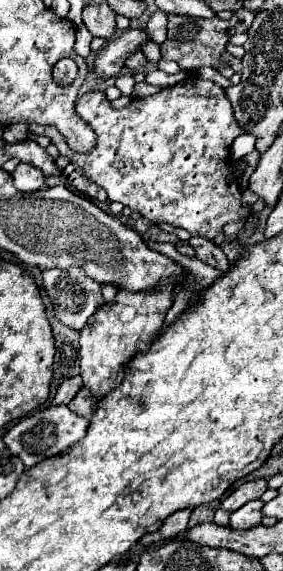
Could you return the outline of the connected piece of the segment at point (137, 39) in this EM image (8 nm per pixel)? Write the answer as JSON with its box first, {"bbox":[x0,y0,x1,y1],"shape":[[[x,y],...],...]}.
{"bbox":[94,29,148,79],"shape":[[[130,29],[124,35],[108,41],[94,59],[94,73],[98,79],[110,79],[116,77],[122,71],[122,65],[128,55],[138,51],[140,43],[148,41],[148,33],[144,29]]]}

